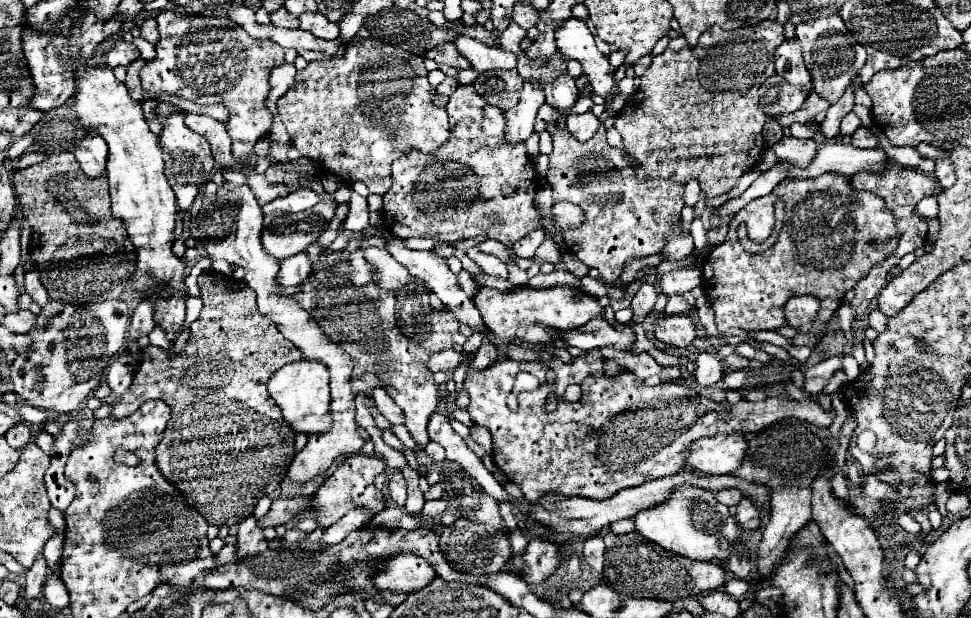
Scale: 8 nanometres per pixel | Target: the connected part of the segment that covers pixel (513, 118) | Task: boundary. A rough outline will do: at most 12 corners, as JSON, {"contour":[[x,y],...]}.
{"contour":[[527,80],[519,102],[505,112],[507,140],[523,142],[535,130],[545,102],[539,82]]}

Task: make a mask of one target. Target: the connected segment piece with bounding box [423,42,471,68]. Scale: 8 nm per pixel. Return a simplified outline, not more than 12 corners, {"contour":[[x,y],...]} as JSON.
{"contour":[[451,42],[439,44],[423,58],[441,64],[471,68]]}

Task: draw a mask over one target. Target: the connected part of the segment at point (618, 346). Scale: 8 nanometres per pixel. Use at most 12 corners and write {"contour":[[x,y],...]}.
{"contour":[[603,312],[581,328],[561,332],[567,346],[633,350],[633,330],[617,332]]}

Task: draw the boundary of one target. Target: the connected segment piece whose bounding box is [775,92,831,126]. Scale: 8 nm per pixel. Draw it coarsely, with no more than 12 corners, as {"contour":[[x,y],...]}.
{"contour":[[811,92],[807,102],[789,116],[775,118],[781,126],[805,124],[831,102]]}

